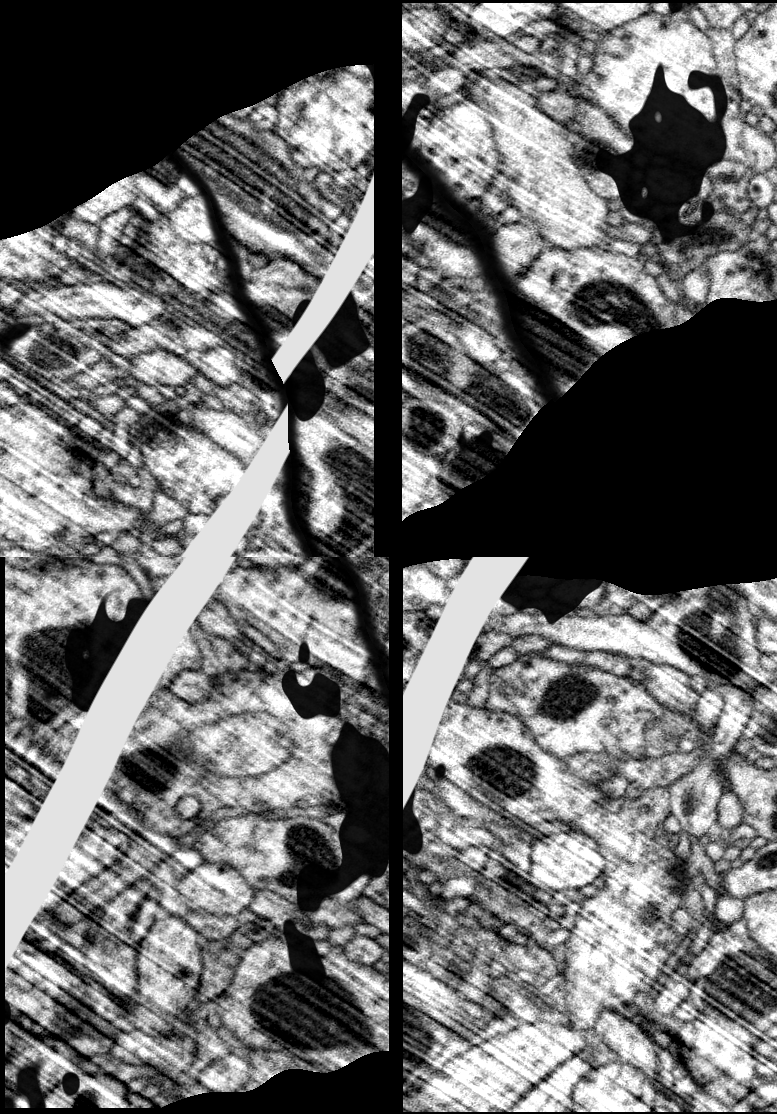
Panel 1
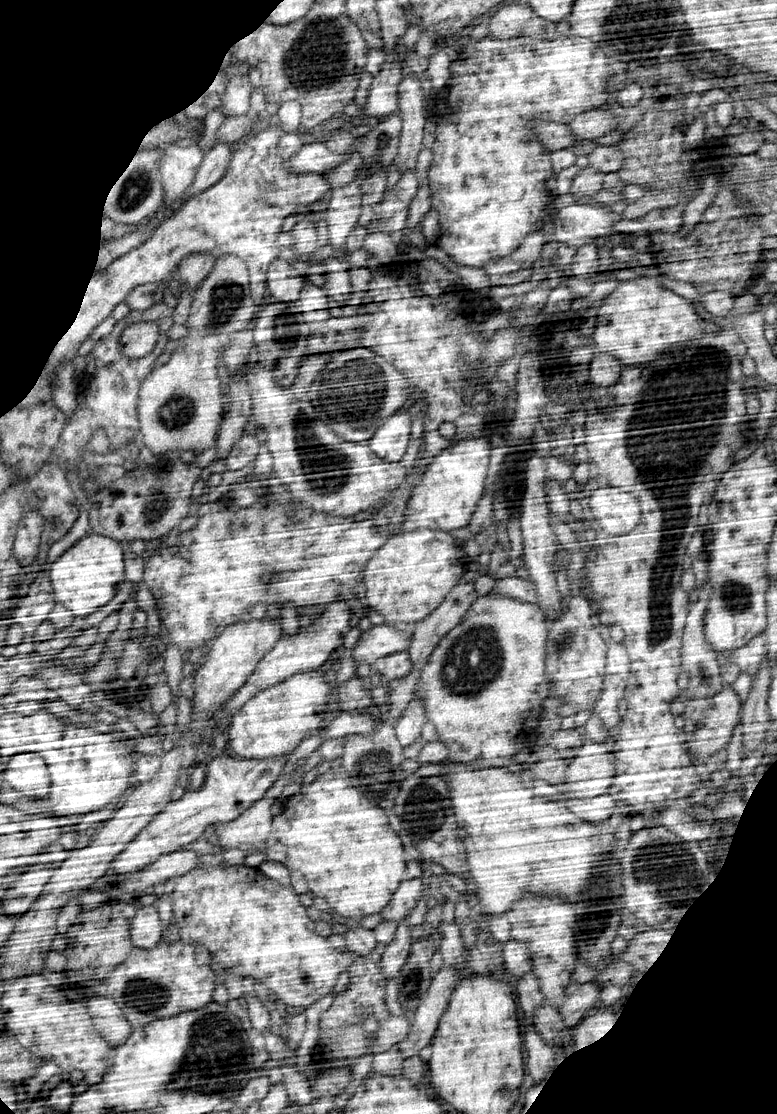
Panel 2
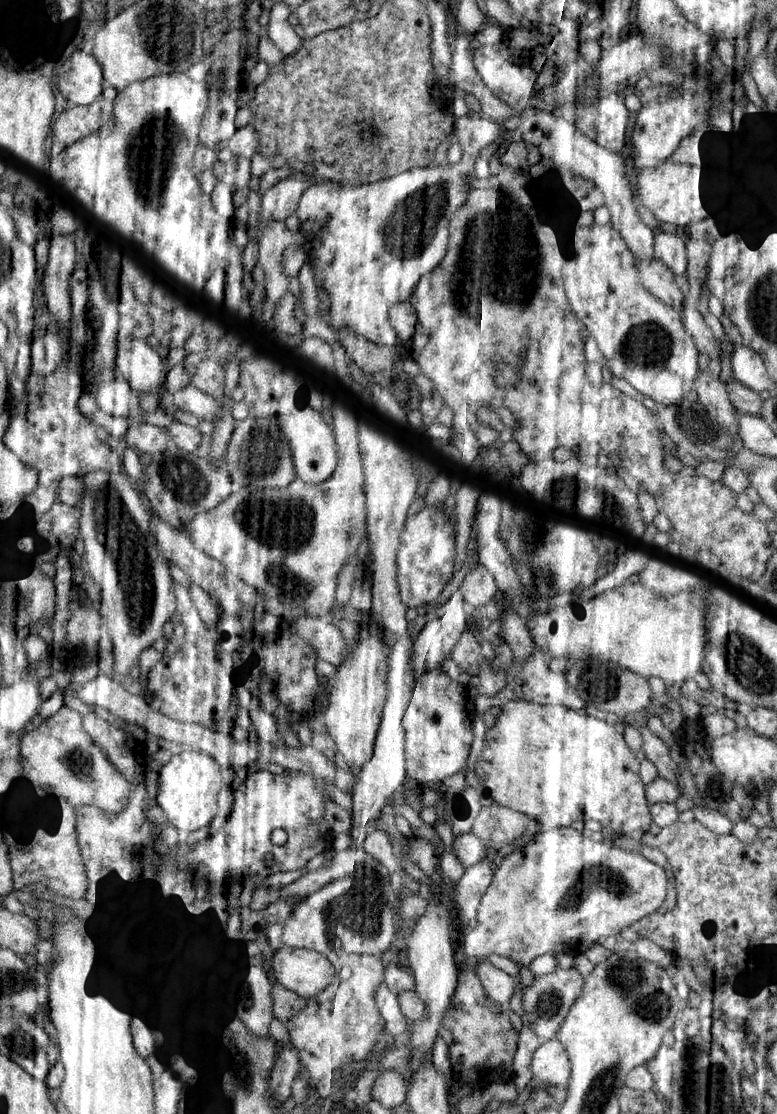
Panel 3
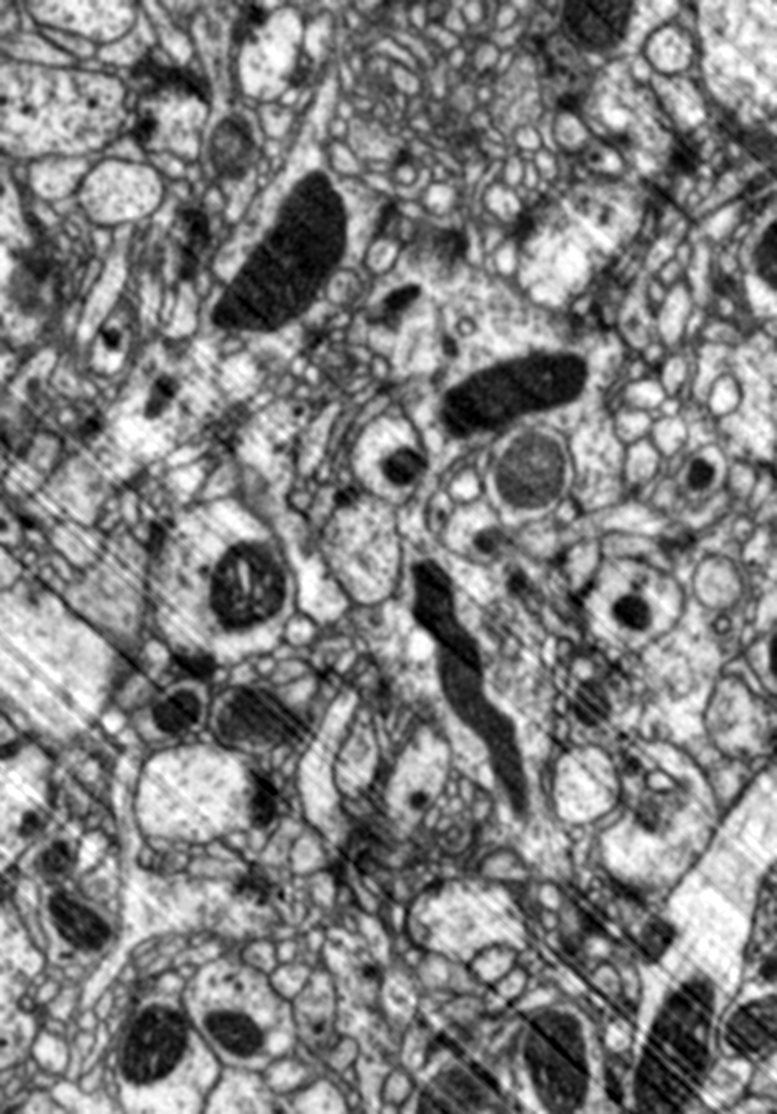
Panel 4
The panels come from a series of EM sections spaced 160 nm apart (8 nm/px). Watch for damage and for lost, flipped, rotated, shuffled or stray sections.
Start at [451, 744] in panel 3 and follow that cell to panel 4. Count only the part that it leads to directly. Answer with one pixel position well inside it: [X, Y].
[355, 769]

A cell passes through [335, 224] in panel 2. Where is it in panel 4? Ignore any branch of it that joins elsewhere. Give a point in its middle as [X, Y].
[671, 319]

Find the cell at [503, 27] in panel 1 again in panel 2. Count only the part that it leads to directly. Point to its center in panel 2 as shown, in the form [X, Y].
[378, 642]

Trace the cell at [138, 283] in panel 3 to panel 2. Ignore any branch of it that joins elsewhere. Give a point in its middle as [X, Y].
[413, 91]

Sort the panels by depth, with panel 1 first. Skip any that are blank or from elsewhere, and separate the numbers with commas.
1, 3, 2, 4

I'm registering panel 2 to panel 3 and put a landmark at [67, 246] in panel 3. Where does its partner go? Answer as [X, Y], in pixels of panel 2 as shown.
[371, 109]

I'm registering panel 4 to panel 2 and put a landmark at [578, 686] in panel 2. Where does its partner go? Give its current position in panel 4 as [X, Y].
[163, 511]

